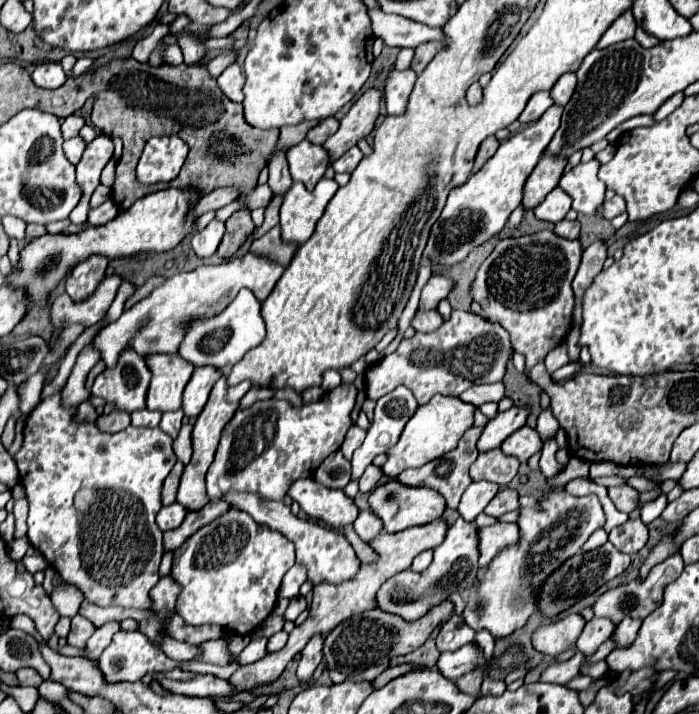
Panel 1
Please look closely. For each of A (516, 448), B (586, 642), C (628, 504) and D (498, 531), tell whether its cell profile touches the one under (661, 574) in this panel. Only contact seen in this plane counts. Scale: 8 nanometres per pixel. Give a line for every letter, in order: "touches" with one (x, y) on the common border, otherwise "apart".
A: apart
B: touches (605, 617)
C: apart
D: apart

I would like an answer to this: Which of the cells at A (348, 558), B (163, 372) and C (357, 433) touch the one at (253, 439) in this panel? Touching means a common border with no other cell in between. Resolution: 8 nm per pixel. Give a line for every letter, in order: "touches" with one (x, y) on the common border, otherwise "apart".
A: touches (253, 493)
B: apart
C: touches (344, 437)

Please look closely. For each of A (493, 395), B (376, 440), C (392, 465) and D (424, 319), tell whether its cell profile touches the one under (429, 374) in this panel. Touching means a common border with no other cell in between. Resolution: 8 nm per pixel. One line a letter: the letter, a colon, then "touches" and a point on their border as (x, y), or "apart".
A: touches (479, 384)
B: touches (400, 385)
C: touches (440, 394)
D: touches (433, 330)

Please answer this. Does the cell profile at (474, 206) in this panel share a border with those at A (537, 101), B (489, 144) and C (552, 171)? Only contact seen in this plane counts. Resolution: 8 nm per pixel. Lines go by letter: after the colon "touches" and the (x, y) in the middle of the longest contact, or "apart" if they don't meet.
A: touches (540, 115)
B: touches (488, 159)
C: touches (527, 178)

